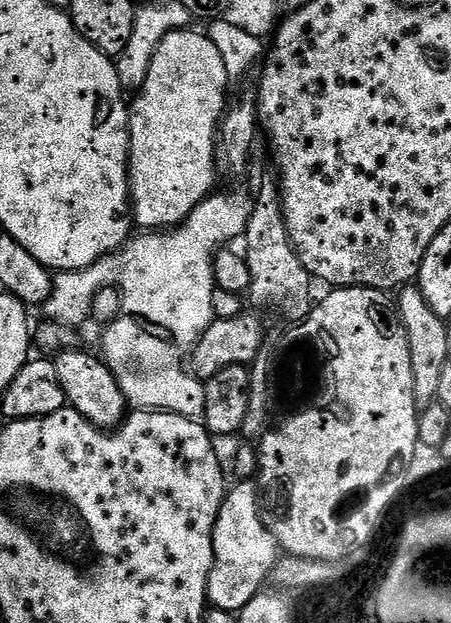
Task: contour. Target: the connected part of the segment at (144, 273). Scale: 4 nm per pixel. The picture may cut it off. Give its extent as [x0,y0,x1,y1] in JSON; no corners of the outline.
[99,192,253,418]

